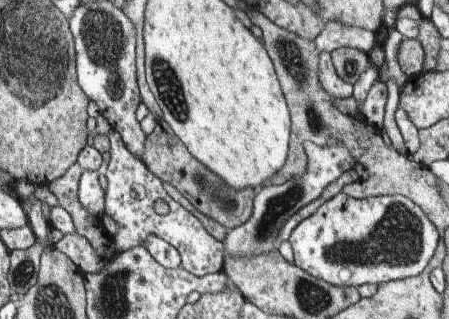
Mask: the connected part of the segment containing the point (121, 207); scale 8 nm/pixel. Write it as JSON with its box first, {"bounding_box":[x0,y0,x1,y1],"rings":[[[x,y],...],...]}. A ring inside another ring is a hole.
{"bounding_box":[102,129,224,277],"rings":[[[110,129],[107,136],[110,140],[110,162],[108,162],[108,171],[105,175],[108,186],[105,190],[105,210],[102,217],[112,217],[118,223],[119,228],[112,237],[116,243],[117,252],[143,246],[150,235],[156,235],[178,249],[182,258],[182,267],[188,272],[203,277],[224,271],[224,242],[208,234],[196,216],[166,193],[162,180],[142,160],[130,152],[125,141],[122,140],[121,133]],[[160,198],[168,203],[169,212],[166,215],[160,215],[154,211],[154,202]]]}

